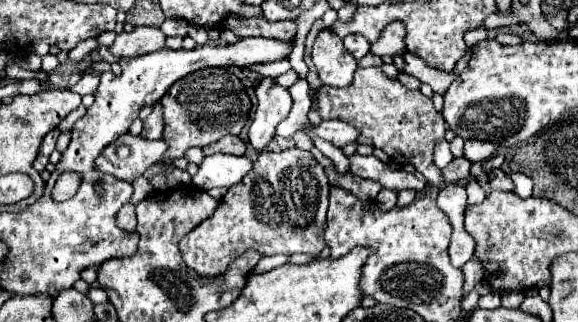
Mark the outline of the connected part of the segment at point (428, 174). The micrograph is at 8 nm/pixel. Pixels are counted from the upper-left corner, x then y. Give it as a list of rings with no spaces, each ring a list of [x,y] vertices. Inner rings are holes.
[[[358,67],[350,87],[336,89],[324,85],[318,91],[318,103],[322,119],[342,119],[358,127],[358,131],[368,137],[374,147],[382,149],[396,165],[414,165],[430,185],[440,185],[444,181],[442,171],[434,165],[434,147],[444,139],[448,127],[440,115],[438,129],[438,111],[434,109],[430,97],[420,91],[406,89],[398,79],[386,77],[380,67]]]

